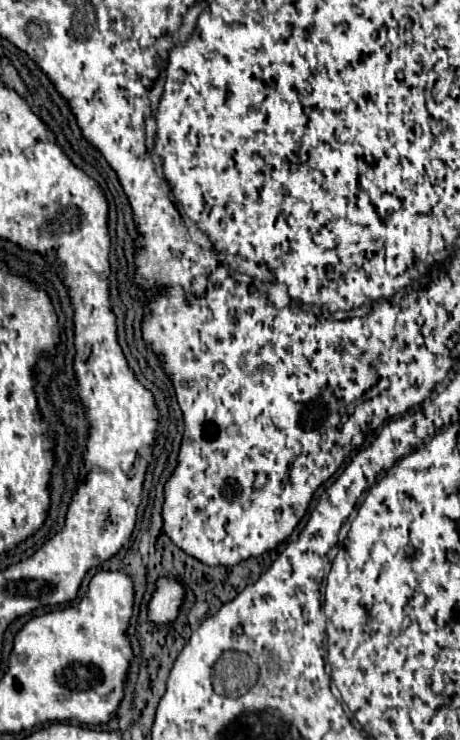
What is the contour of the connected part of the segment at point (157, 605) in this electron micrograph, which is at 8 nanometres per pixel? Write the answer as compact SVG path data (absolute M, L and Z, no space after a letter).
M158 579L156 591L148 605L148 617L154 625L170 623L176 619L184 601L184 587L174 579Z

